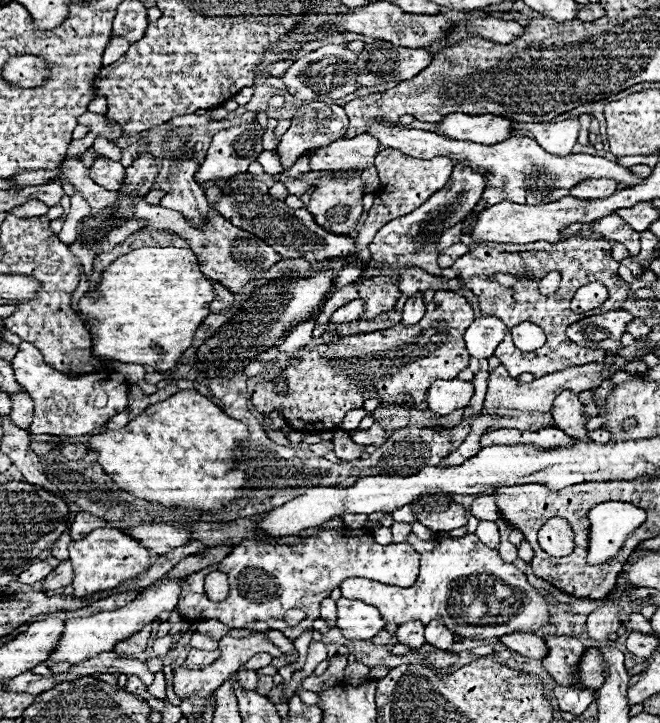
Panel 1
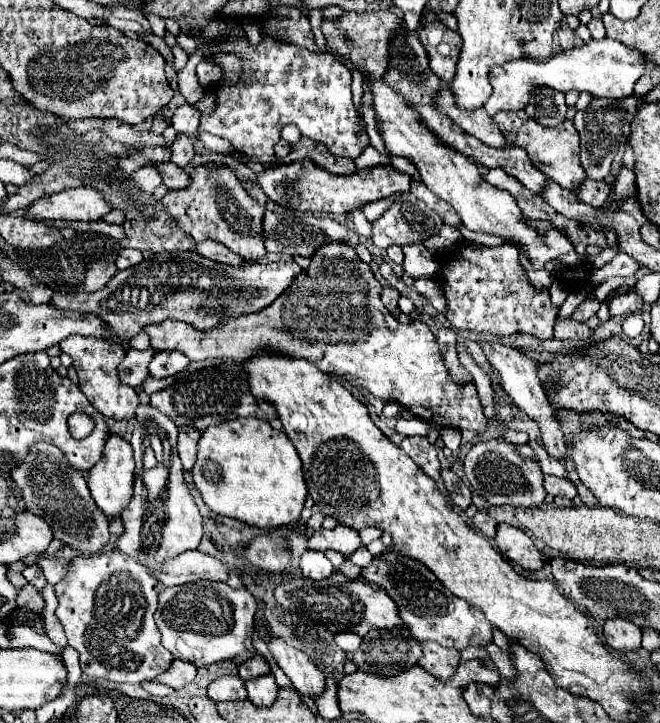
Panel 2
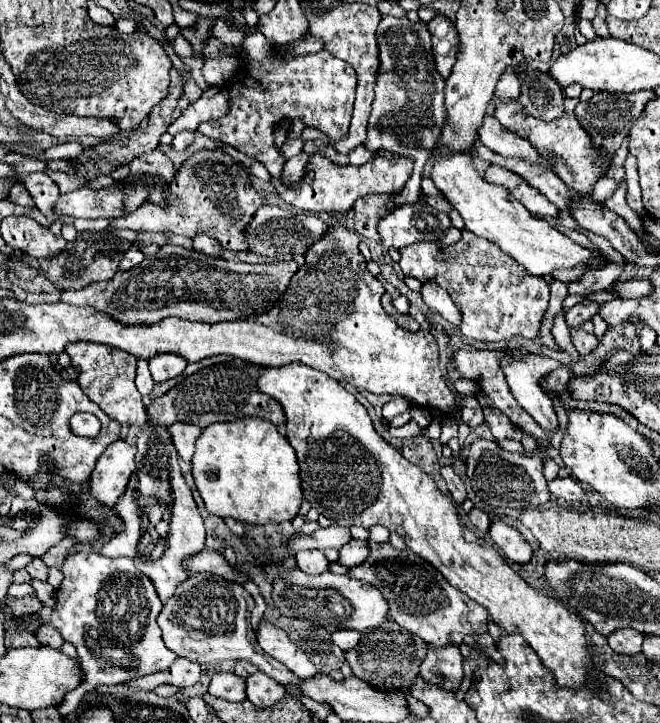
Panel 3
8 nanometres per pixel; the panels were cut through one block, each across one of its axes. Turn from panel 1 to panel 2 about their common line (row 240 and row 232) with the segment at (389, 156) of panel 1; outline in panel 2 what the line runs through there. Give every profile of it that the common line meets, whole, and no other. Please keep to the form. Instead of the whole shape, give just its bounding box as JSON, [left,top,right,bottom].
[352,210,372,238]

